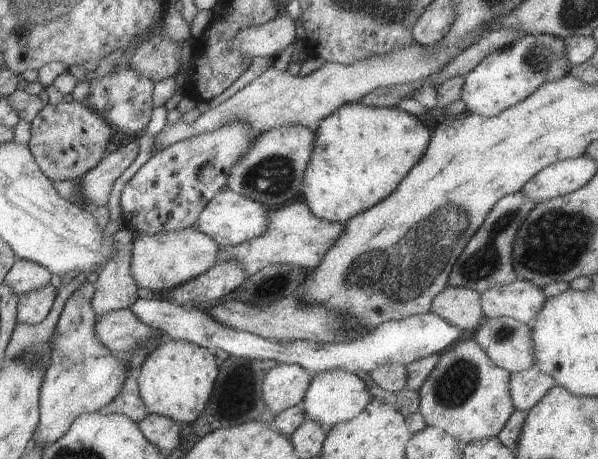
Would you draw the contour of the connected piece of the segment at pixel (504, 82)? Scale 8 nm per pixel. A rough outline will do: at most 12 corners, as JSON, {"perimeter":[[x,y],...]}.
{"perimeter":[[525,34],[465,74],[466,113],[491,117],[572,68],[562,37]]}

